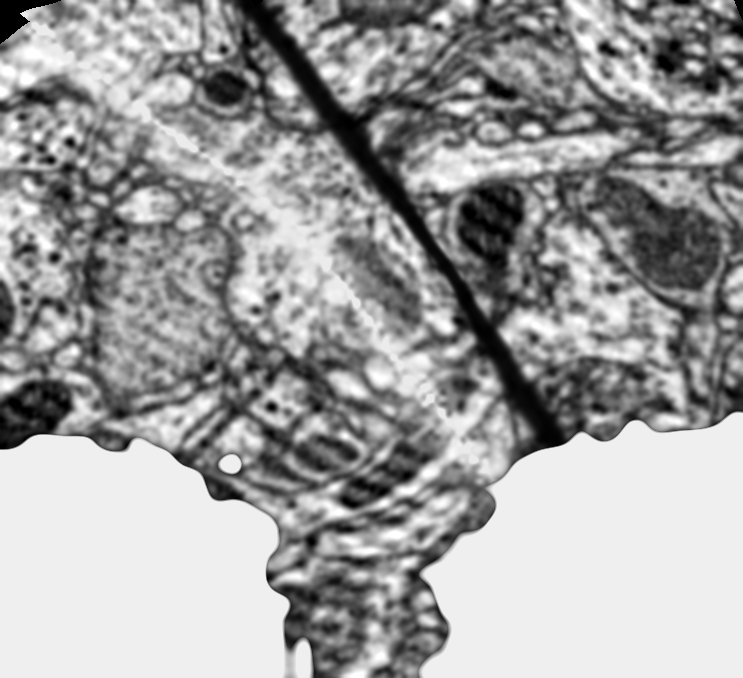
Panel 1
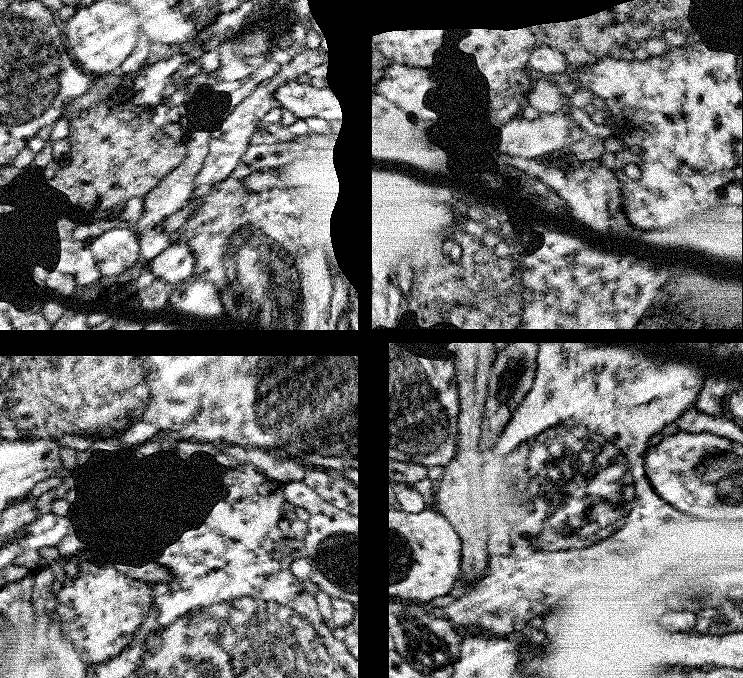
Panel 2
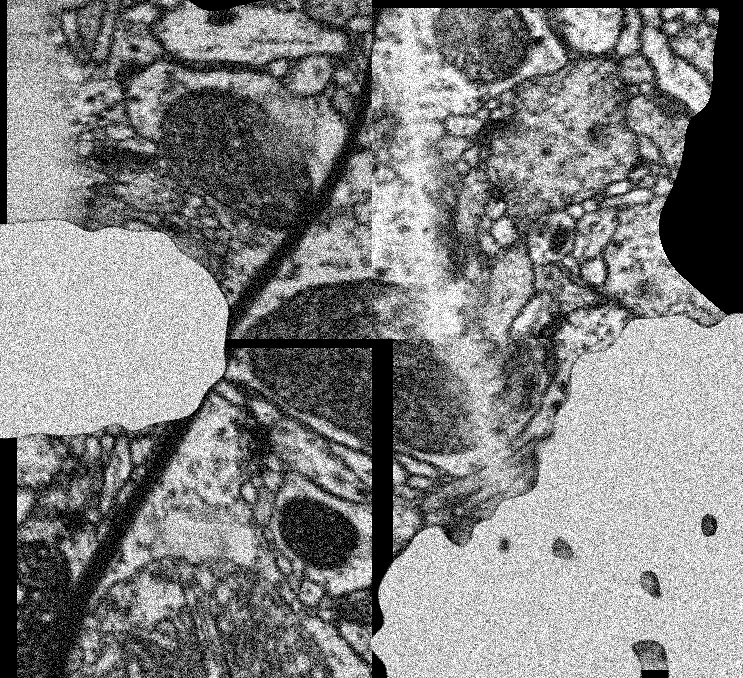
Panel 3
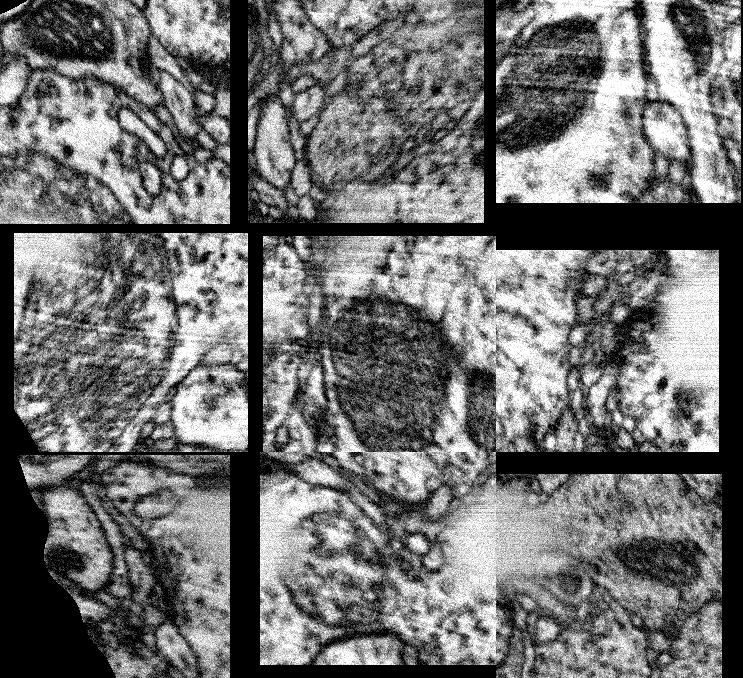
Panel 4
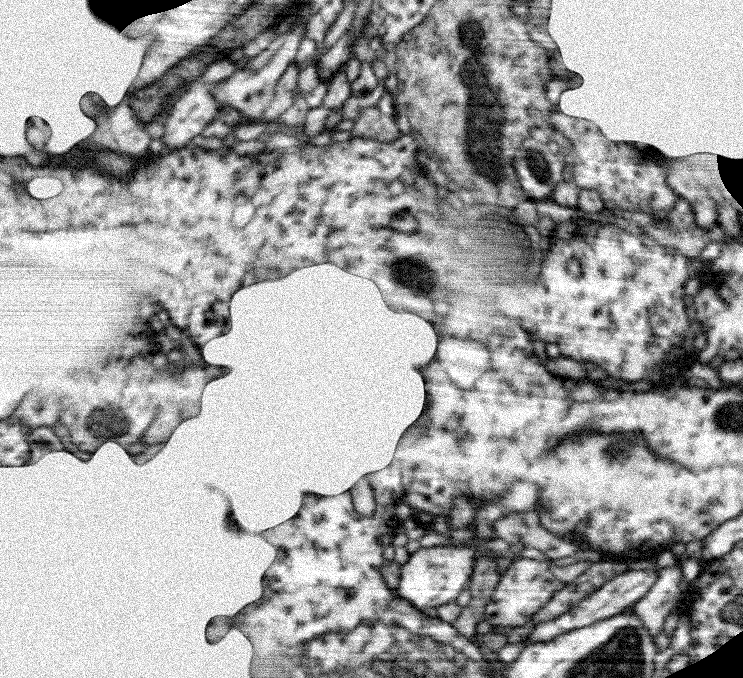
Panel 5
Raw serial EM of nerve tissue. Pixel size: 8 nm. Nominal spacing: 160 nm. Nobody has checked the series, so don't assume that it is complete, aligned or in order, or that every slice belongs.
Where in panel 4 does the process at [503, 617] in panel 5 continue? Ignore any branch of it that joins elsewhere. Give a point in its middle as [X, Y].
[273, 595]

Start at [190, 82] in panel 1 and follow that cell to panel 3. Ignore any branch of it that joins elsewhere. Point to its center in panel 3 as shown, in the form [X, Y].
[313, 75]

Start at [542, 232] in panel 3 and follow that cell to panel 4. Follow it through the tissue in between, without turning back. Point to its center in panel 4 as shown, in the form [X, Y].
[565, 579]

